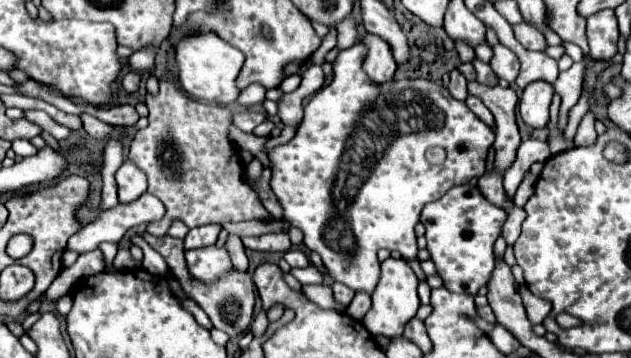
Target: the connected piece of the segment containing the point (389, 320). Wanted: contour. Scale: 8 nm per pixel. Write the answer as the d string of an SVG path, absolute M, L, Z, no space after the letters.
M387 258L381 264L381 278L377 288L373 290L371 298L371 310L365 314L363 324L367 326L367 330L375 336L375 334L383 334L389 338L397 338L403 336L405 324L417 314L419 310L419 296L417 296L417 276L415 272L409 268L409 264L405 260L395 260L395 258Z

